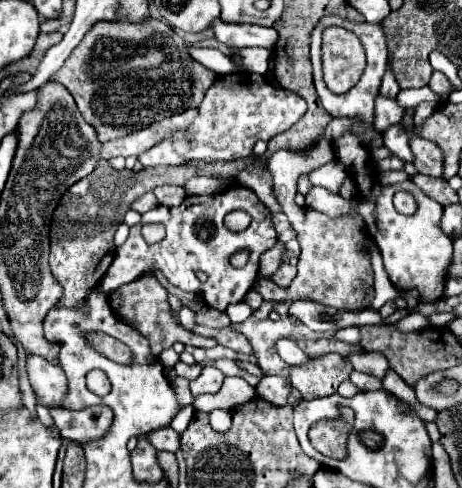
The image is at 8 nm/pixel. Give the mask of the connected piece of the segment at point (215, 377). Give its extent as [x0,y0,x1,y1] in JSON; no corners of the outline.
[189,367,225,397]

